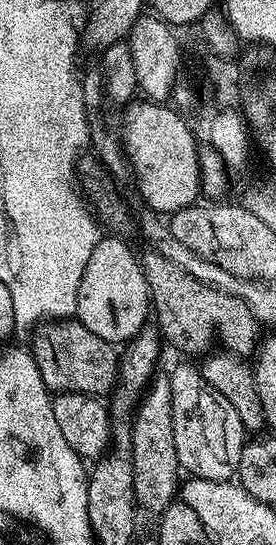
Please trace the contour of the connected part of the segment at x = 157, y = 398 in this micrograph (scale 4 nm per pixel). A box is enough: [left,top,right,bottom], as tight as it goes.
[131,375,179,515]

